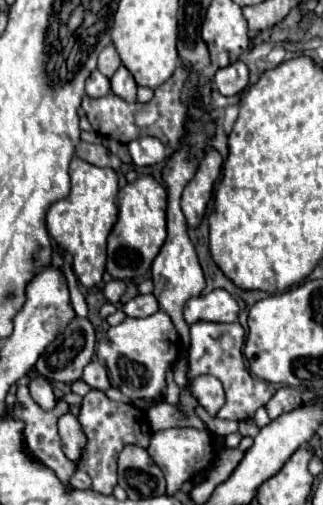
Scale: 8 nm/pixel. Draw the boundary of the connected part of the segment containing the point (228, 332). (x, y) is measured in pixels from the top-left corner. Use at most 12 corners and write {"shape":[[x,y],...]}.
{"shape":[[240,322],[190,326],[188,382],[220,376],[222,420],[248,420],[276,388],[252,378]]}

